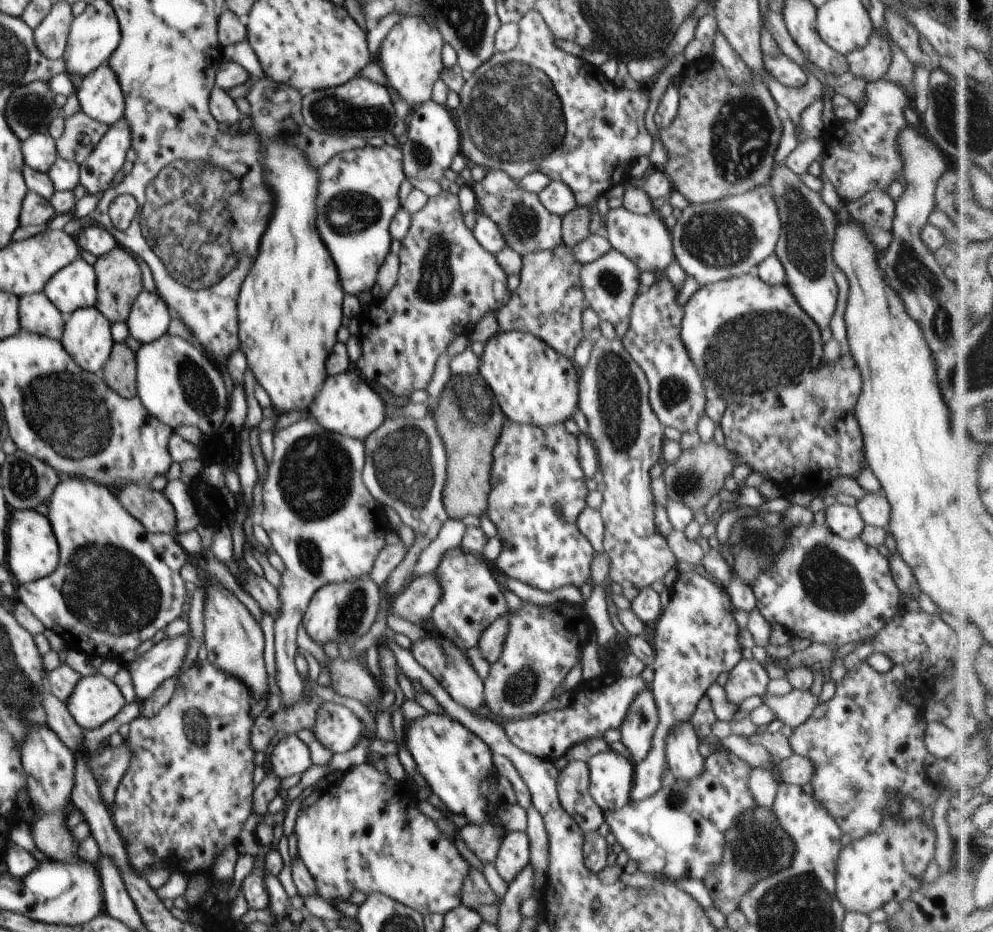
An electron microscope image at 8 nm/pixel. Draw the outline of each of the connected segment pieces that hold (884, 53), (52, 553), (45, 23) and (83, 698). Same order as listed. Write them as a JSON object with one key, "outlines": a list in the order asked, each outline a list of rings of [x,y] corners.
{"outlines":[[[[874,29],[871,40],[863,49],[846,55],[849,71],[868,83],[882,79],[892,62],[889,40],[887,30],[886,35],[882,36]]],[[[36,509],[12,511],[7,530],[7,560],[5,565],[19,584],[34,582],[51,575],[58,566],[60,549],[47,516]]],[[[53,3],[50,14],[33,30],[35,45],[48,60],[63,58],[73,18],[71,3]]],[[[98,673],[80,678],[66,700],[68,712],[85,730],[100,728],[104,722],[112,720],[125,704],[124,696],[114,681]]]]}

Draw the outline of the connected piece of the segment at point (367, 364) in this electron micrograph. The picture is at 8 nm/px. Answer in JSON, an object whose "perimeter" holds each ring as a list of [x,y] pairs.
{"perimeter":[[[442,191],[437,197],[430,197],[427,205],[411,215],[408,234],[401,240],[399,273],[396,284],[380,302],[368,308],[359,324],[359,339],[363,355],[356,366],[368,382],[376,382],[396,394],[402,402],[417,390],[426,390],[435,373],[440,354],[460,334],[468,334],[486,314],[498,311],[510,300],[511,291],[507,274],[497,258],[488,252],[474,238],[464,223],[460,211],[459,197],[449,191]]]}

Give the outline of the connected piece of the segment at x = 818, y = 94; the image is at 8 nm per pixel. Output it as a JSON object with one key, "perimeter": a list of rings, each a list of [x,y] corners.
{"perimeter":[[[770,71],[765,73],[767,74],[767,87],[773,94],[776,105],[788,113],[796,129],[799,129],[801,114],[823,96],[820,80],[809,73],[808,80],[803,86],[794,88],[783,85]]]}

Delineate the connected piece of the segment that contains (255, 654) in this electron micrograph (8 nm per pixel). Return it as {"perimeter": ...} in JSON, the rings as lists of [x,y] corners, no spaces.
{"perimeter":[[[204,585],[207,588],[203,610],[204,638],[207,660],[226,674],[244,682],[255,702],[268,698],[268,672],[264,666],[264,631],[252,613],[234,594],[221,585]]]}

